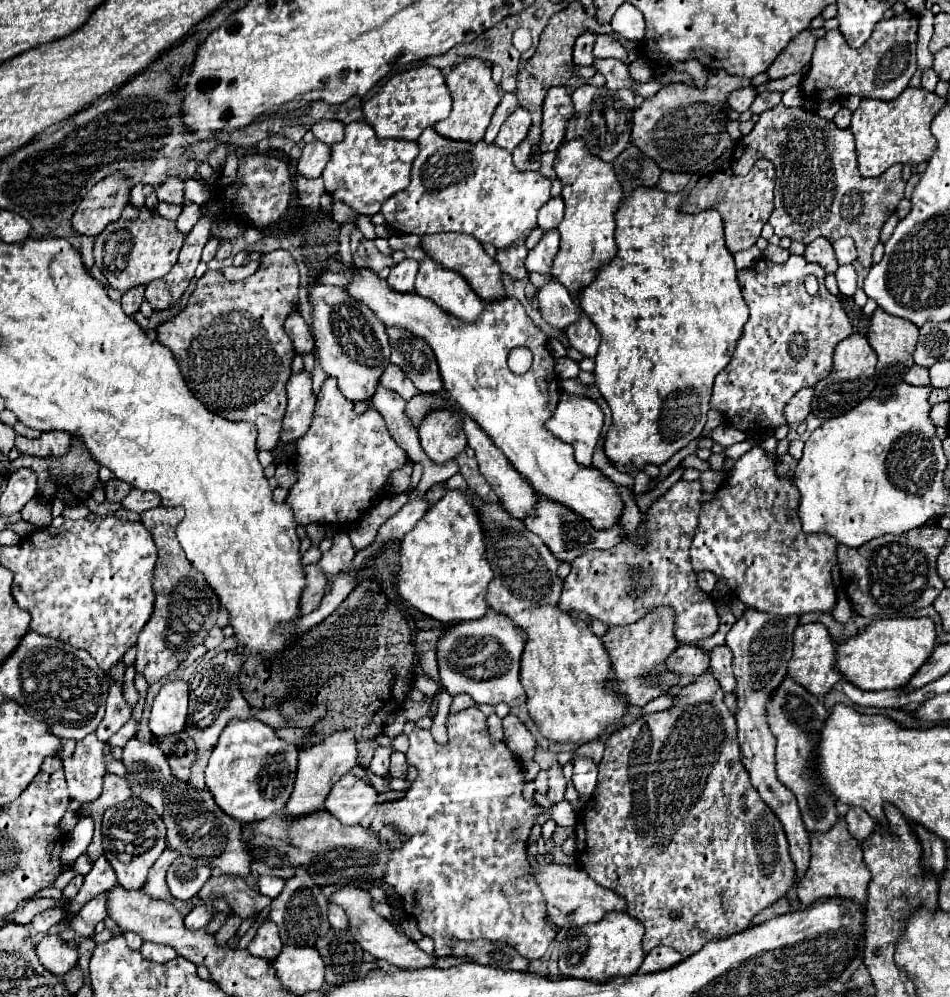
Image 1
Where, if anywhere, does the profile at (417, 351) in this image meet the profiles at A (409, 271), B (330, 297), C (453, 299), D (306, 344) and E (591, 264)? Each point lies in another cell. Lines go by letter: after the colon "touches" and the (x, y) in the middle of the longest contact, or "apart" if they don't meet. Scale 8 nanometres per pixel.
A: apart
B: touches (389, 344)
C: apart
D: apart
E: apart

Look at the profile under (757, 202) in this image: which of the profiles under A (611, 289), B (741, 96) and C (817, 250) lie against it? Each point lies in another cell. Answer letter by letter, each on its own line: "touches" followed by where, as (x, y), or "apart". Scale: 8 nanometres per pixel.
A: touches (705, 210)
B: apart
C: apart

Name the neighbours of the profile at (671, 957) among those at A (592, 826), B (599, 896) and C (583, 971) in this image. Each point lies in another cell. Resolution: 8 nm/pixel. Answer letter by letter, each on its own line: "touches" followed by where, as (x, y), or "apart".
A: touches (669, 947)
B: apart
C: touches (641, 962)

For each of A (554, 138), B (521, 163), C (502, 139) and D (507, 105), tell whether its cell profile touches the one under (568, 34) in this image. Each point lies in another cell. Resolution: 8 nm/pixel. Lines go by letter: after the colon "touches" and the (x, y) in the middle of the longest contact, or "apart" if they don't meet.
A: touches (543, 104)
B: touches (531, 143)
C: touches (530, 118)
D: touches (516, 98)

